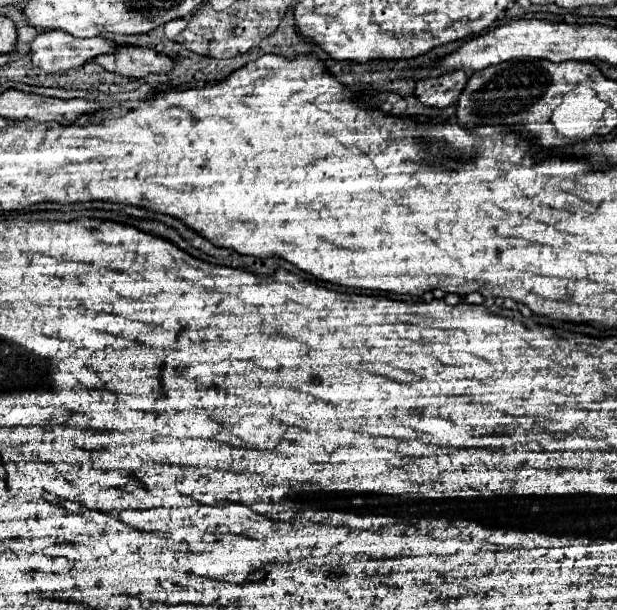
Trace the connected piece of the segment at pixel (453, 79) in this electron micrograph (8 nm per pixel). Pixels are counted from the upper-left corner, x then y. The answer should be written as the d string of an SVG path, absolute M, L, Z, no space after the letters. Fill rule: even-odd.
M462 69L442 73L438 77L424 77L416 81L416 95L422 103L432 107L448 107L458 101L468 77Z

